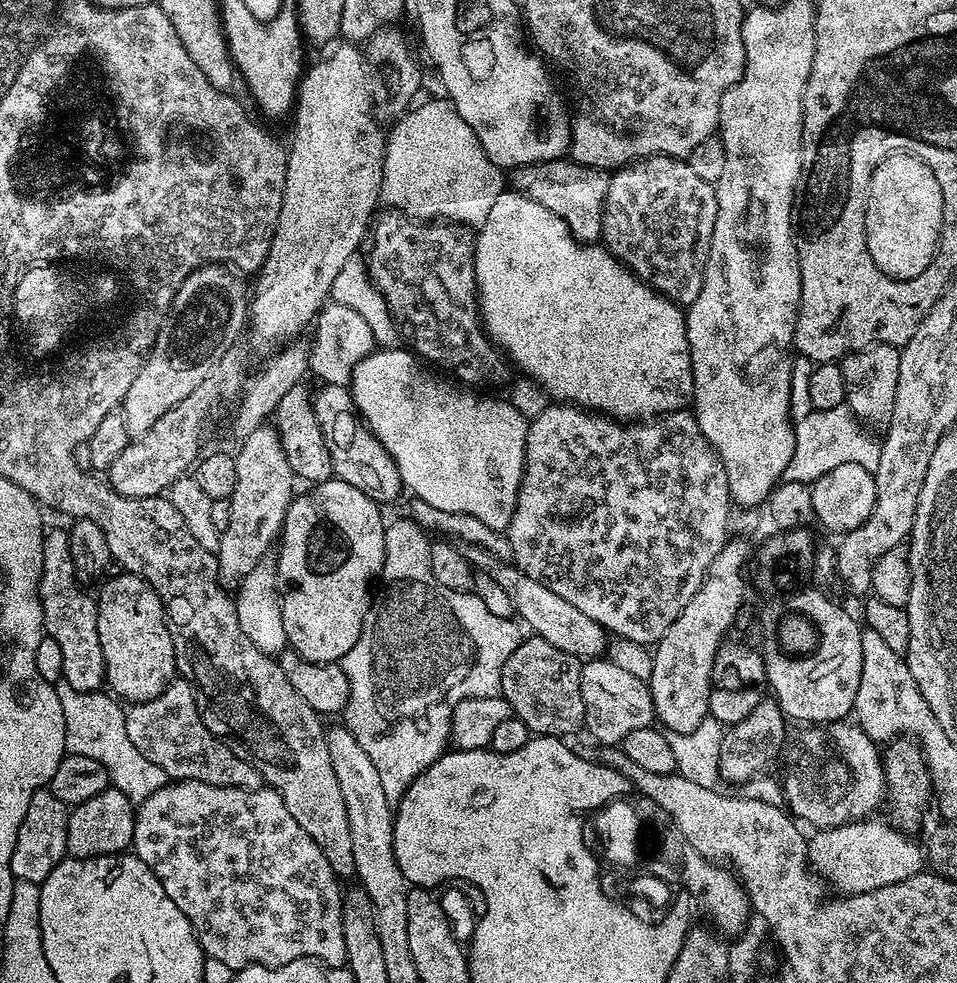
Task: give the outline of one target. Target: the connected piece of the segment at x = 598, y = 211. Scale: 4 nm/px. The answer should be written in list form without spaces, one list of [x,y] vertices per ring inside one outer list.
[[[568,158],[547,160],[537,164],[527,164],[513,168],[510,172],[510,184],[515,191],[529,196],[534,202],[546,206],[571,230],[572,237],[581,242],[596,242],[601,239],[604,217],[604,203],[610,176],[607,171],[588,168]]]

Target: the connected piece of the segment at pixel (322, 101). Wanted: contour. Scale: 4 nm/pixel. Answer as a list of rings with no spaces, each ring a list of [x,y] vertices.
[[[352,42],[337,43],[332,50],[325,60],[318,61],[313,68],[311,65],[300,81],[294,105],[296,125],[292,128],[292,148],[290,144],[287,149],[286,186],[282,194],[280,221],[270,250],[258,269],[260,277],[256,280],[256,293],[253,291],[250,296],[250,332],[252,328],[253,338],[273,340],[276,346],[296,340],[303,333],[300,331],[307,324],[309,327],[320,309],[329,303],[334,277],[348,260],[357,255],[356,247],[365,243],[380,204],[386,132],[380,129],[383,128],[381,121],[373,115],[370,88],[364,85],[369,76],[364,53]]]

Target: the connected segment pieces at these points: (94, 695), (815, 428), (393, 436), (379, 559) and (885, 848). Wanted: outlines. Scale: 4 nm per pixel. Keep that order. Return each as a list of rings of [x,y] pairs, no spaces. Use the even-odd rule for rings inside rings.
[[[107,691],[99,692],[64,692],[62,714],[68,712],[68,719],[72,720],[72,736],[84,736],[84,752],[96,752],[95,762],[101,763],[108,772],[111,787],[122,790],[126,798],[130,798],[133,805],[139,806],[154,790],[169,783],[170,778],[150,758],[140,752],[132,752],[132,756],[124,756],[124,752],[112,752],[112,756],[104,756],[104,748],[128,748],[130,734],[124,736],[126,731],[125,709]]]
[[[847,406],[834,410],[814,410],[806,418],[795,421],[794,458],[786,466],[783,479],[790,484],[811,484],[822,474],[842,466],[845,462],[858,462],[866,470],[875,473],[880,457],[881,441],[871,436],[869,429],[857,419]]]
[[[407,347],[373,350],[352,371],[350,391],[356,411],[375,434],[376,441],[387,450],[390,458],[394,458],[404,488],[412,491],[415,499],[430,502],[436,510],[446,510],[450,514],[470,514],[470,518],[478,518],[478,522],[490,526],[490,530],[504,532],[512,521],[524,477],[530,420],[507,399],[491,400],[488,396],[475,396],[472,393],[475,391],[427,370],[432,371]]]
[[[330,479],[307,489],[293,499],[278,535],[280,557],[275,557],[280,583],[282,622],[286,626],[288,648],[311,664],[335,664],[358,642],[370,605],[374,600],[374,581],[384,570],[384,529],[381,505],[362,490],[338,479]]]
[[[865,818],[853,820],[835,828],[825,828],[808,840],[808,863],[821,881],[833,884],[837,893],[857,896],[882,886],[894,886],[894,882],[906,882],[906,878],[925,871],[926,852],[915,844],[907,832],[893,828],[887,819]]]

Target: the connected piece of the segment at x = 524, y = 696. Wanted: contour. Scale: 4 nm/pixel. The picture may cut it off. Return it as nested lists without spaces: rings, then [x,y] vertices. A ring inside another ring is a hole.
[[[529,635],[521,639],[518,650],[514,650],[514,654],[510,654],[502,666],[500,696],[509,703],[517,718],[526,722],[532,733],[568,738],[571,732],[584,728],[581,667],[581,661],[566,654],[566,650],[550,646],[550,642],[540,636]]]

